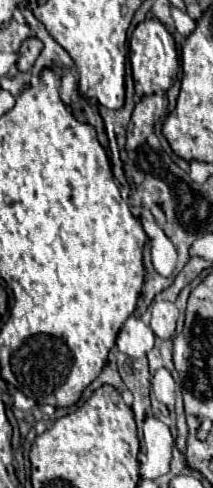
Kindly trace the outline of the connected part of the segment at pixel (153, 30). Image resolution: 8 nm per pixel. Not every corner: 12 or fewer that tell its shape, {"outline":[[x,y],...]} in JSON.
{"outline":[[138,23],[130,67],[138,95],[170,89],[178,75],[172,35]]}

